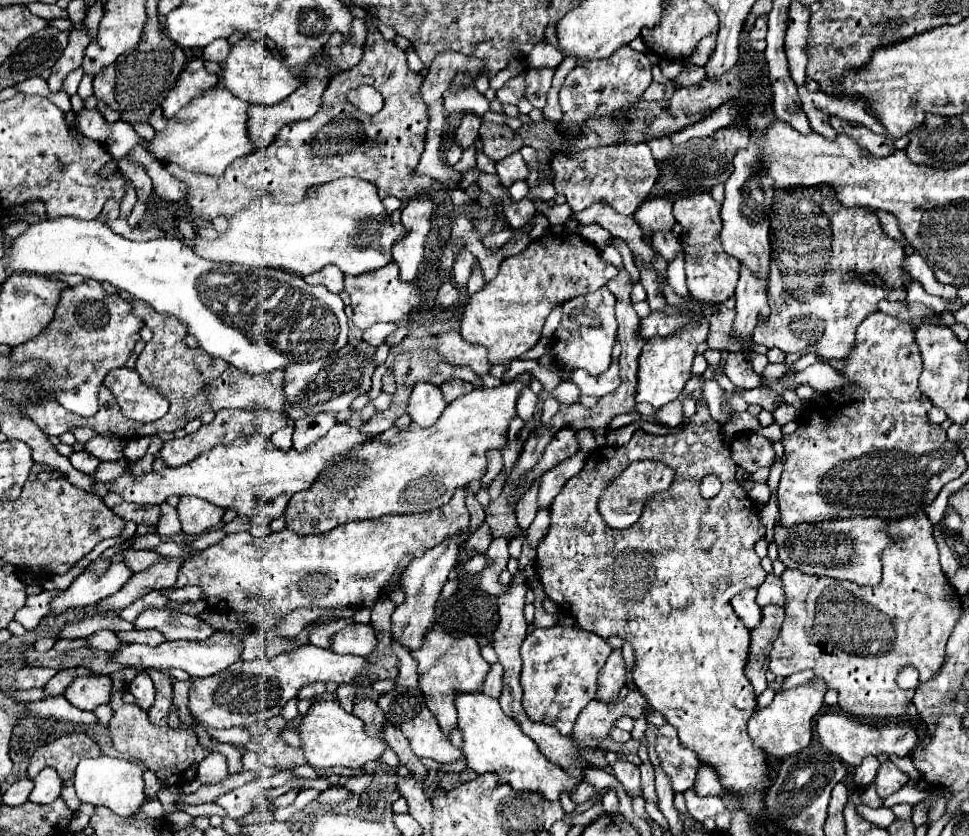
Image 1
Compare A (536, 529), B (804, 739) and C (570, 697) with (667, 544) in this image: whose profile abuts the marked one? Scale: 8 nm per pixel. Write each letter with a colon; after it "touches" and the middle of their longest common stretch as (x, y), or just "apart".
A: touches (547, 530)
B: touches (751, 738)
C: touches (590, 631)

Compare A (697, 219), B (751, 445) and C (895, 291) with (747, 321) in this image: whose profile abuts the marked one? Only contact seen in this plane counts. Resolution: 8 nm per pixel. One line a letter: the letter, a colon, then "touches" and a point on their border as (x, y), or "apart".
A: touches (737, 279)
B: apart
C: touches (762, 318)

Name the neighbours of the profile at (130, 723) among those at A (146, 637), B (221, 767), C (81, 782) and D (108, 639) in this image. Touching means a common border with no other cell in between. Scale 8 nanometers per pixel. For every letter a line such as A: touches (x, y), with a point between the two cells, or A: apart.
A: apart
B: touches (199, 762)
C: touches (133, 759)
D: apart

